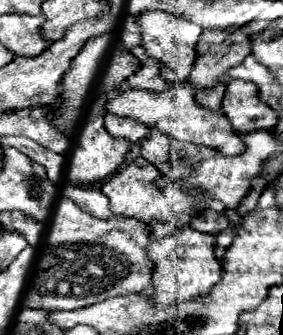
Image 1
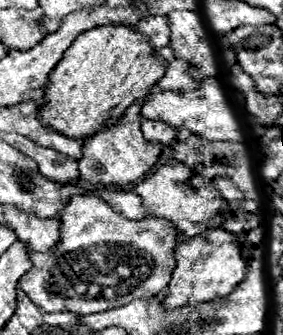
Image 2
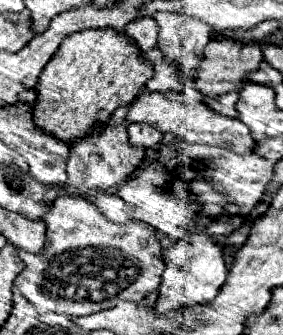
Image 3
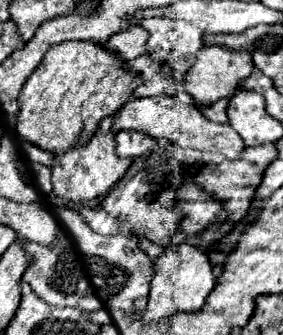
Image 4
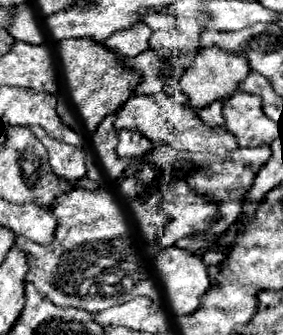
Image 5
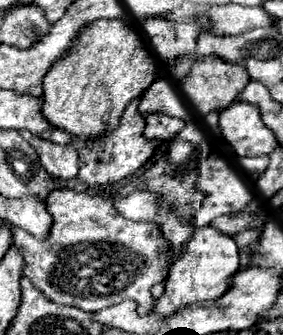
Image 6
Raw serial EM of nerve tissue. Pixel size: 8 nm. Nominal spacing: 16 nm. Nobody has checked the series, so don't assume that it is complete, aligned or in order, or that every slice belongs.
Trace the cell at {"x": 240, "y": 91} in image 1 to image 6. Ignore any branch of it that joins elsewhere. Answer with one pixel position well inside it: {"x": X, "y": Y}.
{"x": 242, "y": 126}

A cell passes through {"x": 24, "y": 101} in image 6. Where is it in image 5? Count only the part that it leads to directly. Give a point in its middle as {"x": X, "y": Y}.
{"x": 20, "y": 107}

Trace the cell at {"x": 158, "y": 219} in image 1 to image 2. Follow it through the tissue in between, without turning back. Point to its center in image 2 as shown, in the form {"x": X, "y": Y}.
{"x": 175, "y": 192}

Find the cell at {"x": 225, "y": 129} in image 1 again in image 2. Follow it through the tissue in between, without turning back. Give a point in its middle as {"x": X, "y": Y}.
{"x": 203, "y": 111}

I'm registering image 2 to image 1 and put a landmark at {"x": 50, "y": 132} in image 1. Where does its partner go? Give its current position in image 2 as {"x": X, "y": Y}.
{"x": 39, "y": 127}

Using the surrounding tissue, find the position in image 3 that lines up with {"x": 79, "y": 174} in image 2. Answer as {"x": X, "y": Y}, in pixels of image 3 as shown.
{"x": 66, "y": 176}

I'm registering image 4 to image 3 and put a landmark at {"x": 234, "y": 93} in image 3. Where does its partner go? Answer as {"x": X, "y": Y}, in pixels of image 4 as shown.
{"x": 225, "y": 99}

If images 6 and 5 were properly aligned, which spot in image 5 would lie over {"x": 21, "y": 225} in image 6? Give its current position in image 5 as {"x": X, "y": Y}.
{"x": 22, "y": 229}

